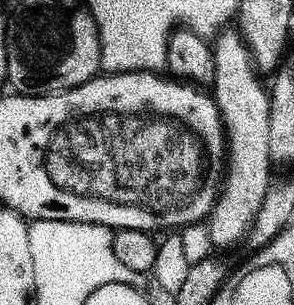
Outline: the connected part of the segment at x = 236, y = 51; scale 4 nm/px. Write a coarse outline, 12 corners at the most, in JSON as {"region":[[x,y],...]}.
{"region":[[241,31],[212,49],[227,173],[208,222],[240,246],[272,189],[270,95]]}

